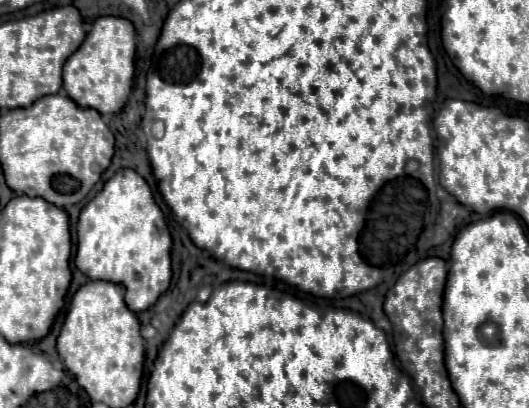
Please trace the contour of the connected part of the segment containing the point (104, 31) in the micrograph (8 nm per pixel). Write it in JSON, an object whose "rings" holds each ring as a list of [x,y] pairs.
{"rings":[[[116,16],[98,18],[82,46],[64,62],[64,90],[80,108],[94,108],[100,114],[116,114],[124,108],[134,78],[136,32],[134,26]]]}

